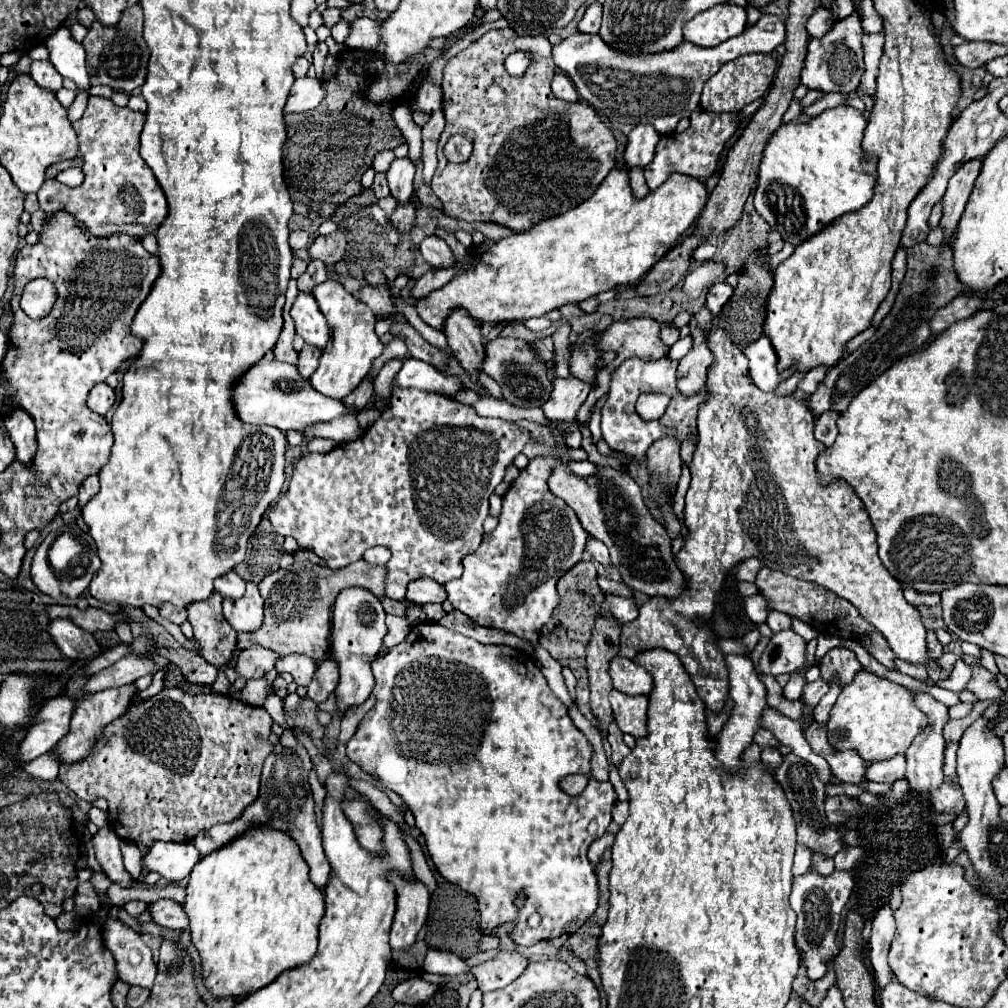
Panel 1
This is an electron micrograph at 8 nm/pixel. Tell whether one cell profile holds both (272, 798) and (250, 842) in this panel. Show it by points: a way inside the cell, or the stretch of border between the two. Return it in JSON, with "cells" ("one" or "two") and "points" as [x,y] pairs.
{"cells":"two","points":[[212,853],[223,848],[226,844],[241,838],[245,831],[251,830],[253,827],[272,827],[274,830],[284,831],[295,841]]}

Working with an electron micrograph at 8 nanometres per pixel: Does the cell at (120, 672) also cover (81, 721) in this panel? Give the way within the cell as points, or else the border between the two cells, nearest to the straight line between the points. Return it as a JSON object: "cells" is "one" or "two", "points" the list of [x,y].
{"cells":"two","points":[[82,694],[95,694],[104,690],[109,690],[112,688],[125,686],[126,684],[135,683]]}

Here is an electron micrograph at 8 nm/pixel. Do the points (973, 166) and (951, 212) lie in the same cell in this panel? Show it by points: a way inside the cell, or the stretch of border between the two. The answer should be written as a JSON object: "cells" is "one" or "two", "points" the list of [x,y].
{"cells":"one","points":[[949,207]]}

